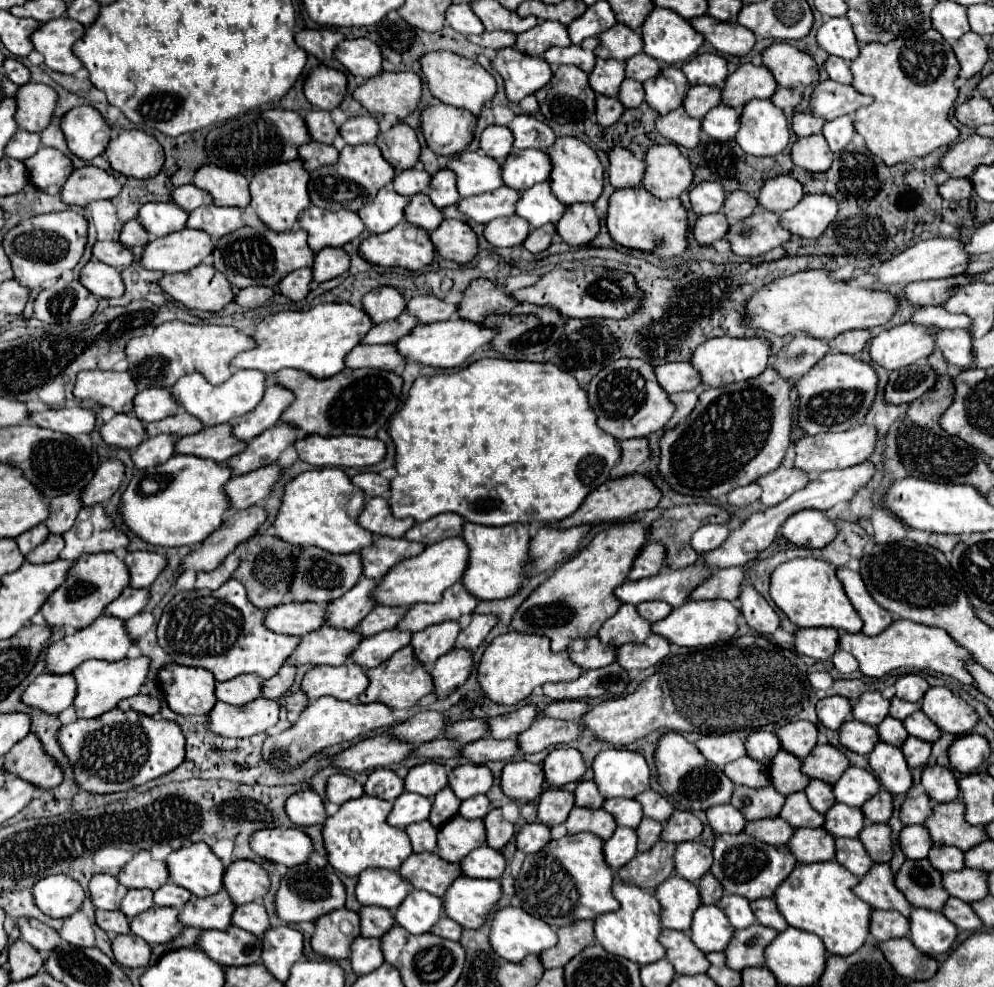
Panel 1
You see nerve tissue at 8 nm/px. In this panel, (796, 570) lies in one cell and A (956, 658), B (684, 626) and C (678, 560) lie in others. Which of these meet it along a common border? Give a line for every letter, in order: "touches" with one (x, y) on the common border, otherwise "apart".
A: touches (851, 632)
B: apart
C: apart

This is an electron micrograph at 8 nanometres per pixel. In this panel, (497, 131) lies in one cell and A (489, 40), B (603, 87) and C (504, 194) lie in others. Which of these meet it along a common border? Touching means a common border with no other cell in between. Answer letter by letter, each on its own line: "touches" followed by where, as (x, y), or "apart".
A: apart
B: apart
C: apart

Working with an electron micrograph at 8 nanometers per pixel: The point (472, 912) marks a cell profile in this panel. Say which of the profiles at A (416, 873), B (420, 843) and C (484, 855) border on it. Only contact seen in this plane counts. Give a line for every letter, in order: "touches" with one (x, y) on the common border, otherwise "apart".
A: touches (450, 884)
B: apart
C: touches (479, 878)

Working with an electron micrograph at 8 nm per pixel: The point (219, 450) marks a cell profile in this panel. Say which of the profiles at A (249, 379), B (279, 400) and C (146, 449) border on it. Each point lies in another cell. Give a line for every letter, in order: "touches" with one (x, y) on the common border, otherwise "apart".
A: touches (218, 424)
B: touches (237, 436)
C: touches (174, 446)

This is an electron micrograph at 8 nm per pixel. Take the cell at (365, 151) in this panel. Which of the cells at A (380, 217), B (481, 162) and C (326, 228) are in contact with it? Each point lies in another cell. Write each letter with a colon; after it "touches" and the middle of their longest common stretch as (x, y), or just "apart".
A: touches (374, 197)
B: apart
C: touches (334, 210)

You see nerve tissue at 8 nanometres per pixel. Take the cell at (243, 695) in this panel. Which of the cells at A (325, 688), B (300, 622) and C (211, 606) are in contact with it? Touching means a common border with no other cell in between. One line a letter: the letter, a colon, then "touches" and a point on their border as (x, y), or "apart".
A: apart
B: apart
C: touches (241, 674)

